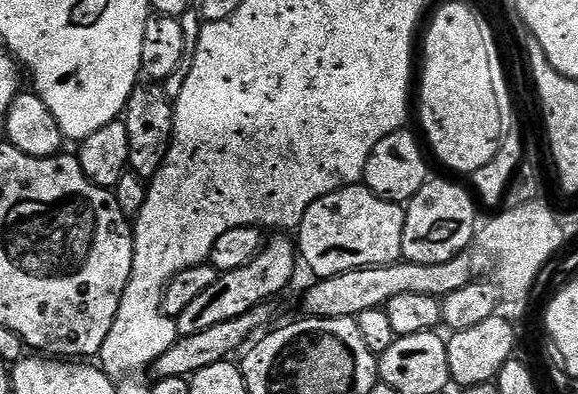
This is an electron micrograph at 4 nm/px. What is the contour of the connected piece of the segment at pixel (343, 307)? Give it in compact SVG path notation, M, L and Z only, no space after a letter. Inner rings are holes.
M467 255L449 259L445 263L422 265L412 261L400 261L398 265L382 265L342 273L336 277L316 280L315 286L307 293L303 305L312 317L353 317L358 318L361 311L386 307L389 299L397 295L429 295L430 297L448 297L453 291L470 285L473 280L471 261Z

